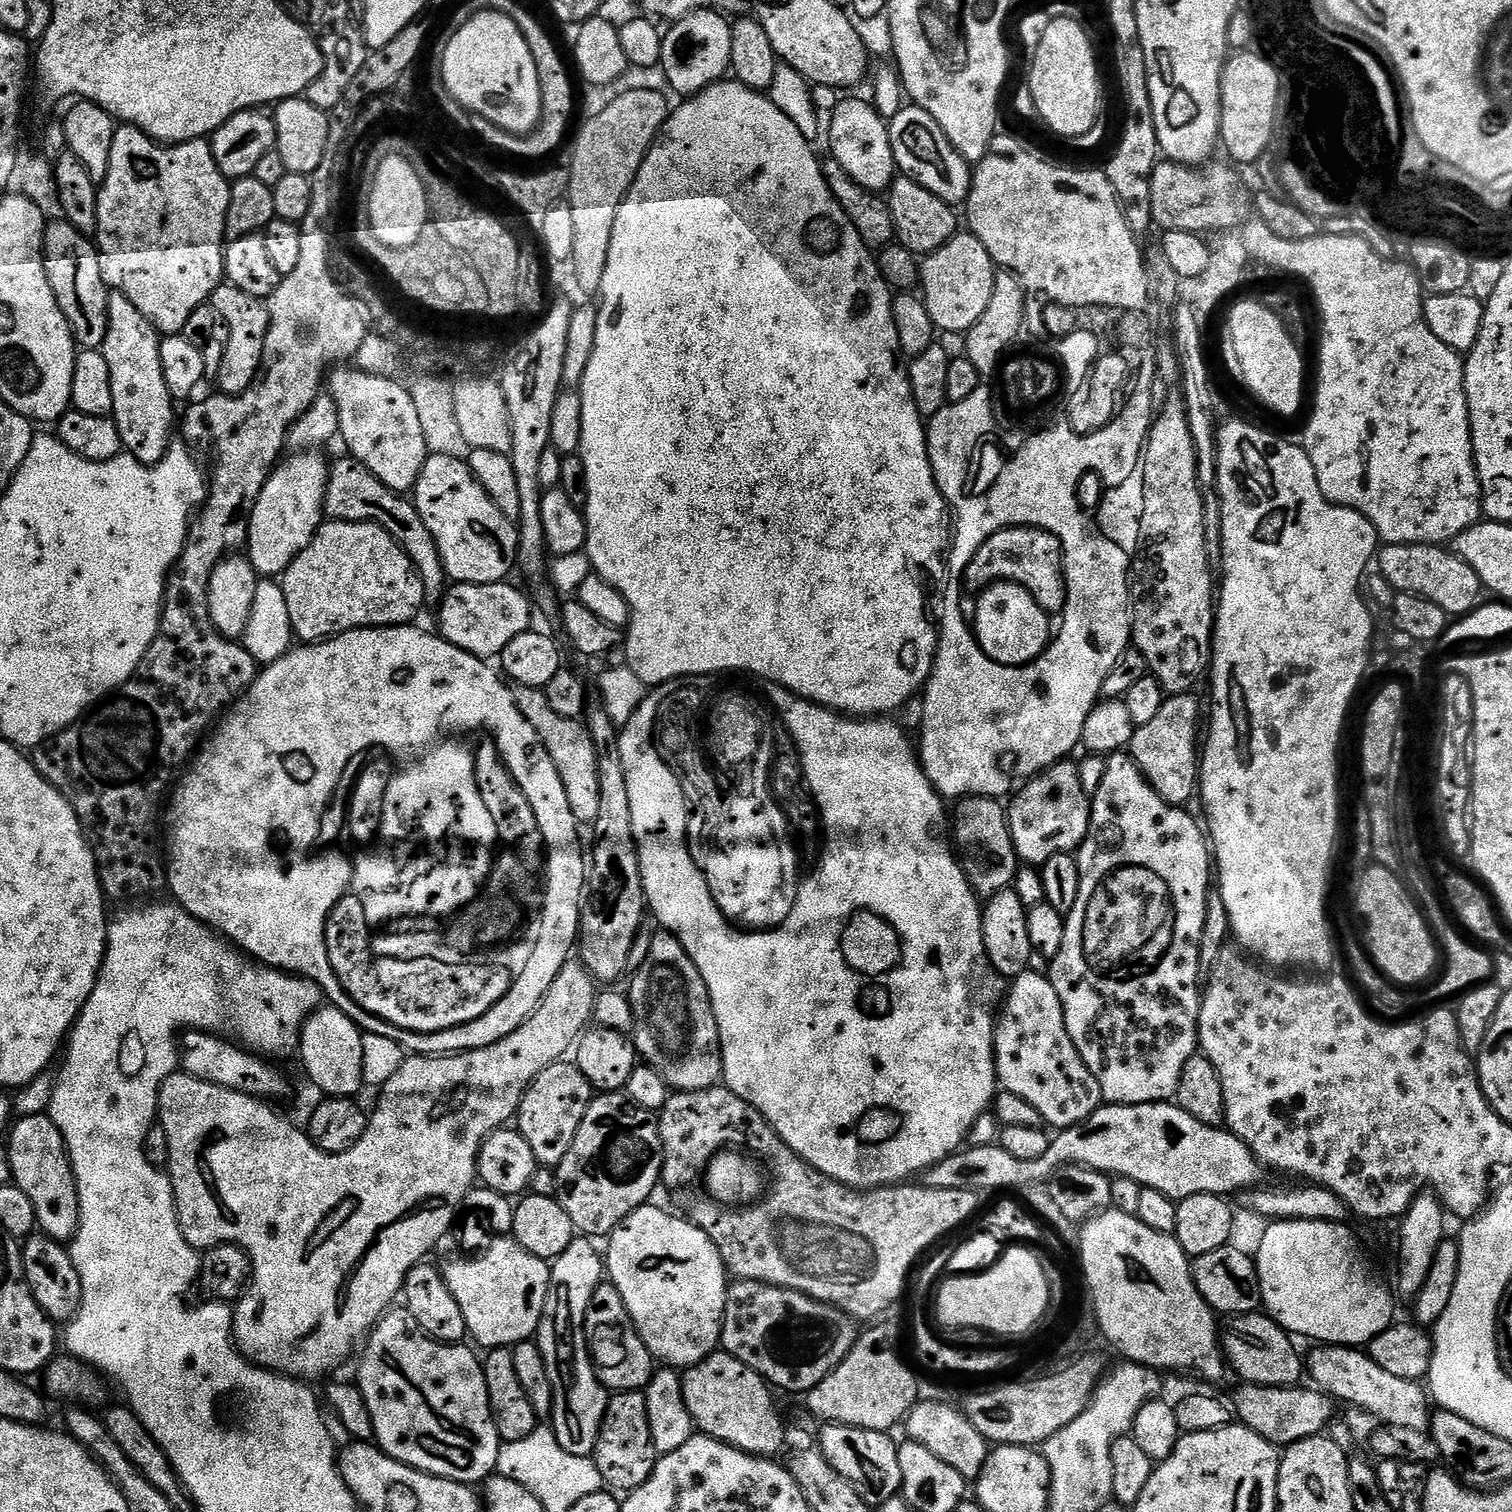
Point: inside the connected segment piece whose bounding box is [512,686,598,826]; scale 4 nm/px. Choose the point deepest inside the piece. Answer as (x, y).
(567, 741)

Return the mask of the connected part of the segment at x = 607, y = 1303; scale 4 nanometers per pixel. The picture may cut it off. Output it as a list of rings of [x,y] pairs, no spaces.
[[[601,1282],[594,1290],[584,1319],[584,1336],[590,1345],[596,1376],[605,1388],[613,1393],[634,1392],[647,1388],[648,1379],[654,1371],[652,1355],[646,1350],[622,1302],[622,1294],[618,1294],[611,1282]]]

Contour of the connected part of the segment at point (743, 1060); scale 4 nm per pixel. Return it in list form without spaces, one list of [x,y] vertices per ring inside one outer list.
[[[772,684],[767,694],[779,703],[780,713],[791,727],[791,733],[796,735],[810,786],[816,788],[820,804],[824,804],[824,820],[828,820],[828,852],[824,855],[824,864],[816,880],[812,880],[808,888],[800,888],[804,892],[804,896],[796,898],[800,908],[793,908],[792,913],[771,930],[735,932],[736,928],[715,902],[703,867],[699,863],[696,865],[697,857],[689,849],[686,838],[687,800],[683,797],[682,786],[678,784],[674,772],[661,763],[646,734],[649,729],[656,728],[652,708],[657,693],[668,691],[668,685],[655,685],[654,690],[645,695],[642,706],[634,710],[634,718],[623,725],[618,736],[622,770],[626,774],[626,794],[630,794],[630,826],[634,830],[647,911],[660,923],[657,925],[663,931],[671,932],[678,938],[678,942],[682,942],[686,954],[690,954],[694,966],[698,966],[698,974],[702,974],[706,982],[714,1018],[718,1022],[720,1057],[724,1067],[723,1083],[734,1094],[738,1094],[738,1098],[750,1102],[754,1110],[764,1115],[768,1125],[780,1135],[781,1142],[788,1147],[789,1152],[802,1157],[807,1164],[831,1180],[861,1190],[891,1188],[893,1184],[911,1181],[915,1172],[916,1175],[923,1174],[930,1166],[961,1151],[974,1122],[983,1112],[993,1107],[998,1095],[994,1038],[998,1006],[1003,1005],[1006,995],[1006,980],[988,960],[982,934],[982,904],[968,885],[966,874],[954,855],[949,836],[950,820],[946,812],[944,816],[945,801],[930,778],[926,778],[913,741],[912,744],[908,741],[907,734],[892,721],[895,719],[845,716],[830,708],[822,708],[819,704],[811,704],[809,700],[794,695],[780,684]]]

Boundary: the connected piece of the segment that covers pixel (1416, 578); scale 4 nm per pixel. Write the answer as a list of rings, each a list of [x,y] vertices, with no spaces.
[[[1384,544],[1378,552],[1378,564],[1380,560],[1380,572],[1384,575],[1386,583],[1397,593],[1412,593],[1415,596],[1432,600],[1446,612],[1449,617],[1459,618],[1468,615],[1473,608],[1481,603],[1482,585],[1478,574],[1466,562],[1462,562],[1456,553],[1444,546],[1434,544]]]

